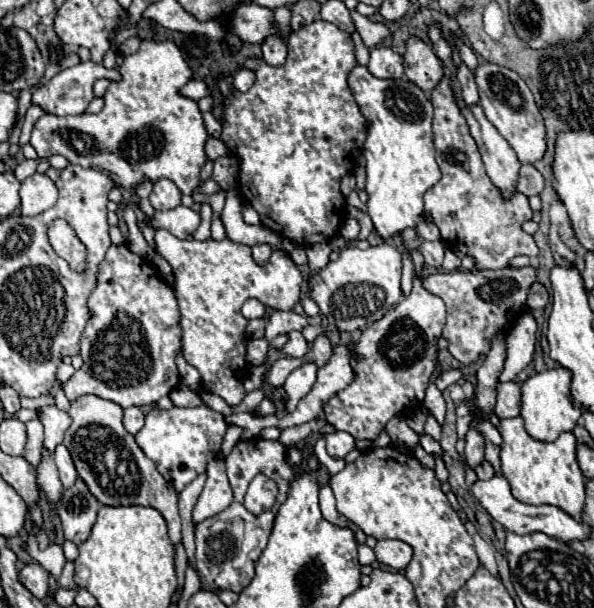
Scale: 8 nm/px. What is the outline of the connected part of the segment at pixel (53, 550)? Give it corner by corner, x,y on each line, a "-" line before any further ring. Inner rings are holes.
27,536
27,552
45,570
49,570
55,580
61,576
61,570
63,570
63,564
65,564
62,546
52,542
45,551
41,551
39,550
39,546
37,546
37,536

